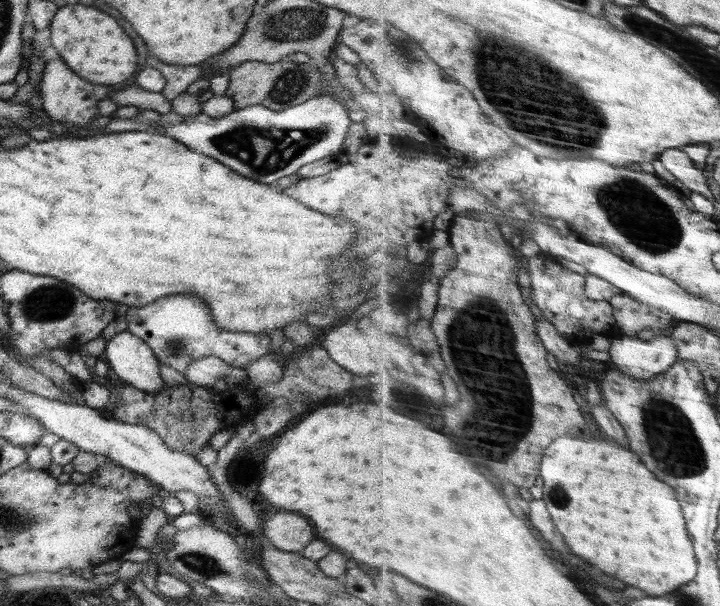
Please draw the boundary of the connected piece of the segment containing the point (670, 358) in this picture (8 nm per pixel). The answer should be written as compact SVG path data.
M658 333L653 341L638 341L637 338L624 334L614 340L614 346L609 352L618 369L630 376L646 380L670 370L679 360L676 341L668 333Z

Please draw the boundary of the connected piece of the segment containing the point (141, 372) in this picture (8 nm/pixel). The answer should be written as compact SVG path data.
M131 332L116 333L105 341L103 359L114 374L138 390L154 394L164 387L160 364L152 349Z

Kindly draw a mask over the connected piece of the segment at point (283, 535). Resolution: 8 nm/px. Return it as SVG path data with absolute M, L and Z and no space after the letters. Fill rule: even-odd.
M278 512L262 524L262 532L271 543L284 552L301 553L314 538L314 532L304 516L292 512Z

